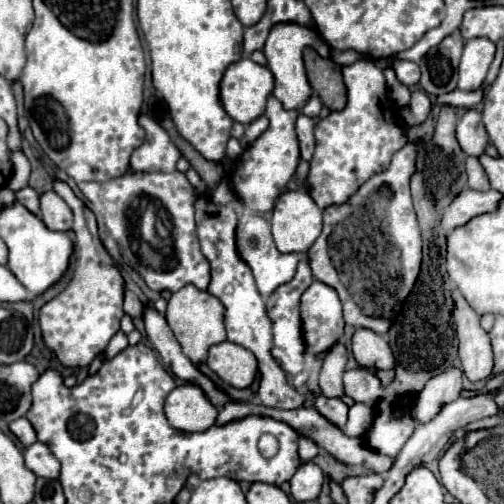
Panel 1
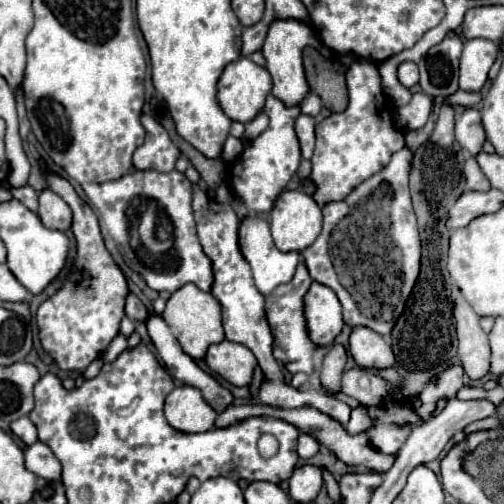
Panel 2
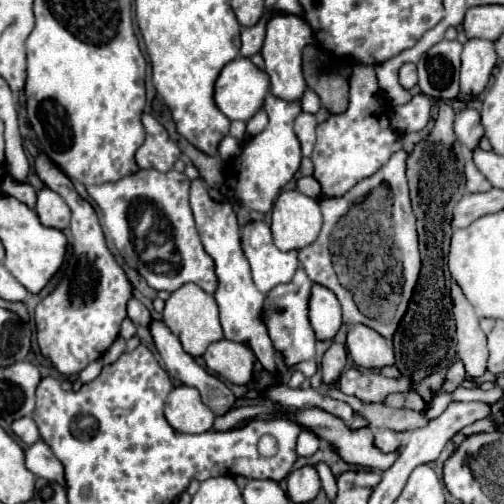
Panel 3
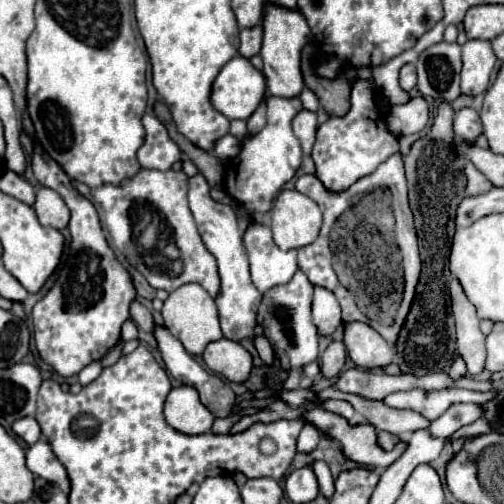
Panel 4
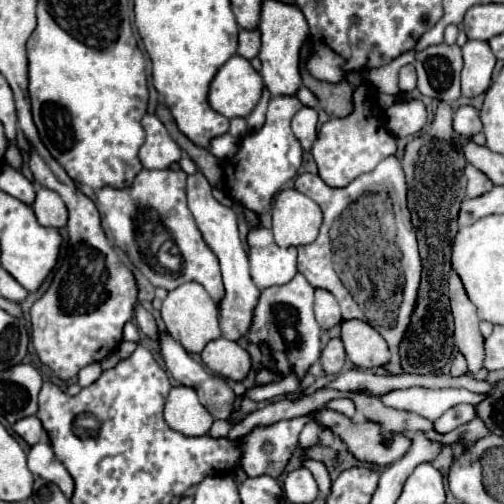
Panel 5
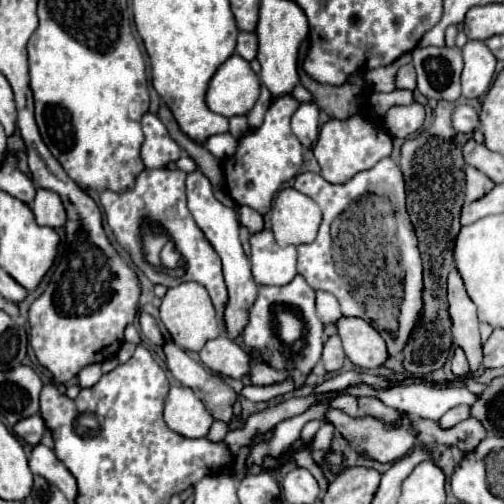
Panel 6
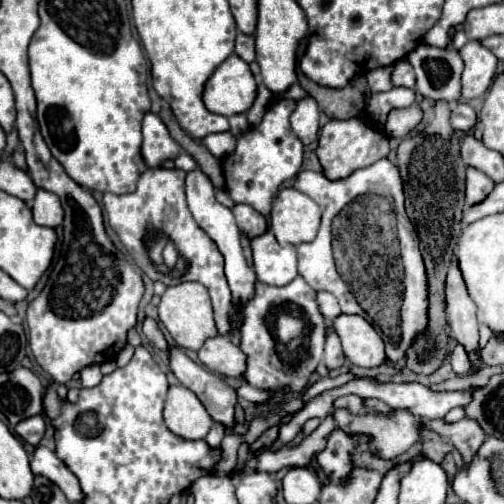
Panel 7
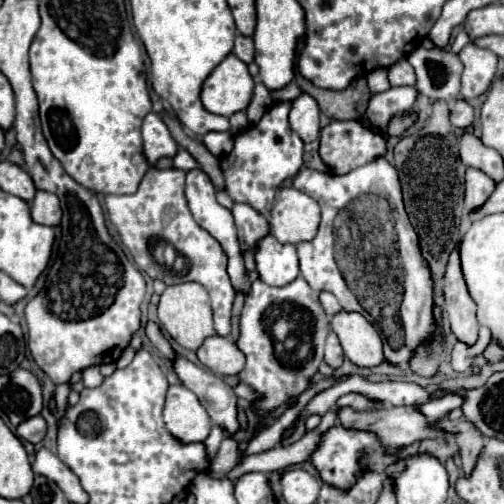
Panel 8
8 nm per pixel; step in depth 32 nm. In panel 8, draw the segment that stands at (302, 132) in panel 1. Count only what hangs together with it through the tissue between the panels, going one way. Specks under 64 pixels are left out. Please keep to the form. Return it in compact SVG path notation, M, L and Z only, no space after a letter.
M302 94L292 102L290 110L290 126L302 138L302 142L314 142L320 132L320 110L312 96Z

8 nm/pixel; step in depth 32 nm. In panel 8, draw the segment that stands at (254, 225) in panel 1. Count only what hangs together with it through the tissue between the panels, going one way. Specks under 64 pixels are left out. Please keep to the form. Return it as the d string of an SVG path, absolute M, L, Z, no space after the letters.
M272 234L256 242L254 248L256 272L268 286L286 286L298 274L298 256L294 244L280 244Z

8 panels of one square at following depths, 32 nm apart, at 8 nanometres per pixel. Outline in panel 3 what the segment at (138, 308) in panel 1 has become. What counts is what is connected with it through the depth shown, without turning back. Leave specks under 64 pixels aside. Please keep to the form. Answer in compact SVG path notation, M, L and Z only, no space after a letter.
M132 296L132 298L128 300L128 318L130 318L134 324L140 324L140 326L148 326L150 320L152 320L148 308L146 308L136 296Z

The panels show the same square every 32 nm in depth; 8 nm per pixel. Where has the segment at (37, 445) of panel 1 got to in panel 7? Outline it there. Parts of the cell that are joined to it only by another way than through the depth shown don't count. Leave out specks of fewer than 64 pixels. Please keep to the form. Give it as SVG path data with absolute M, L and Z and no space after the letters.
M36 446L32 460L30 460L30 468L34 474L46 476L50 482L54 482L70 502L80 502L84 498L76 476L72 476L72 472L68 472L66 464L62 460L58 460L58 456L52 450L48 450L46 446Z

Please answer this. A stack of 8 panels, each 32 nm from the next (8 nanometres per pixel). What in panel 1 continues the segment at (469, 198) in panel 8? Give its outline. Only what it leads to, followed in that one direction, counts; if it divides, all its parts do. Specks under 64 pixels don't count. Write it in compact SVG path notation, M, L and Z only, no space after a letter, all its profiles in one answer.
M468 158L466 160L466 172L468 172L468 186L472 190L490 190L488 176L486 176L478 158Z

